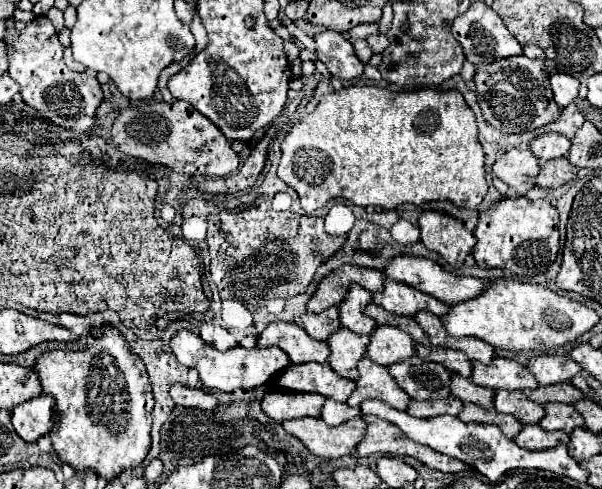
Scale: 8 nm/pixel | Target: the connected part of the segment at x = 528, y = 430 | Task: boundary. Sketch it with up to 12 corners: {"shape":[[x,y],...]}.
{"shape":[[524,425],[514,441],[524,449],[542,451],[568,445],[564,431]]}

